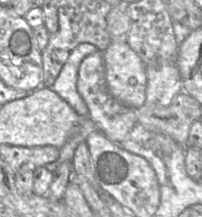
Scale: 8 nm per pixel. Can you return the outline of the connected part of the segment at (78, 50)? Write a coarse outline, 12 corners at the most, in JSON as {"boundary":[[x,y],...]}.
{"boundary":[[83,43],[71,52],[50,86],[79,115],[89,112],[77,90],[85,57],[101,52]]}

